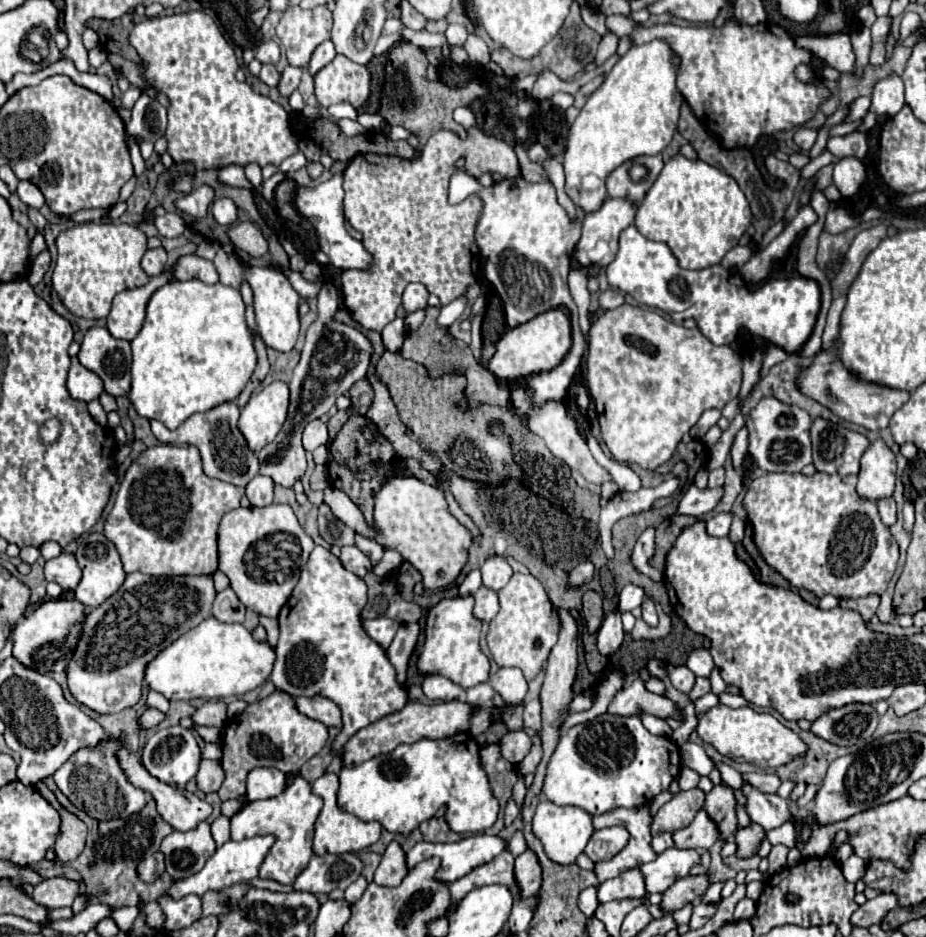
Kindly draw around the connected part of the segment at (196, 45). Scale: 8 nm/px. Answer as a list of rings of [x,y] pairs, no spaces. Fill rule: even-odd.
[[[185,12],[185,14],[173,14],[173,16],[161,16],[161,18],[149,18],[145,22],[139,22],[135,24],[131,36],[129,36],[133,48],[139,52],[141,60],[147,62],[147,70],[145,70],[145,78],[149,82],[149,88],[145,90],[149,96],[155,96],[157,90],[161,90],[163,94],[169,96],[169,102],[171,102],[171,108],[169,108],[169,126],[167,126],[167,150],[171,154],[171,158],[175,162],[193,162],[199,170],[205,170],[205,168],[223,168],[223,166],[229,166],[229,164],[237,164],[237,166],[247,166],[251,162],[257,162],[261,168],[267,166],[267,164],[275,164],[279,166],[287,156],[293,156],[295,152],[299,152],[299,144],[297,140],[293,138],[291,130],[289,130],[289,116],[287,112],[283,110],[281,104],[273,102],[271,98],[267,96],[261,96],[257,92],[253,92],[253,88],[249,84],[243,84],[235,78],[235,72],[239,68],[237,64],[237,56],[233,52],[233,48],[229,46],[229,42],[225,40],[225,36],[221,34],[219,26],[215,24],[215,20],[205,14],[205,12]]]

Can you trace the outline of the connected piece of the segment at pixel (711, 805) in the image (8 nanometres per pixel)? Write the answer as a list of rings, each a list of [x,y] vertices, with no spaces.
[[[713,786],[713,790],[705,798],[705,812],[717,824],[719,838],[727,840],[737,830],[737,816],[735,816],[735,796],[733,790],[727,786]]]

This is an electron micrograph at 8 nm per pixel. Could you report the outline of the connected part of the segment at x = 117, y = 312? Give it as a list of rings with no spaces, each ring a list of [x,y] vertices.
[[[165,270],[157,280],[151,280],[149,284],[135,288],[135,290],[125,290],[115,296],[113,308],[107,316],[107,328],[111,336],[123,338],[123,340],[133,340],[137,332],[143,326],[145,320],[145,308],[151,298],[151,294],[161,288],[167,280],[171,278],[171,270]]]

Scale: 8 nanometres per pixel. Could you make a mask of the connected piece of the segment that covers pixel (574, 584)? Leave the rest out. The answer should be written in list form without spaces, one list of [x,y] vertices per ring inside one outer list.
[[[589,560],[579,562],[579,564],[569,572],[567,584],[569,584],[571,588],[581,588],[583,584],[587,584],[587,582],[593,578],[593,574],[595,574],[595,566],[593,566]]]

